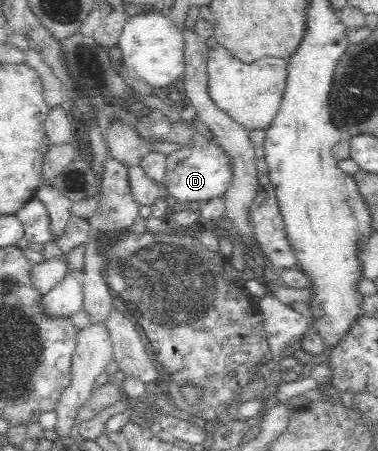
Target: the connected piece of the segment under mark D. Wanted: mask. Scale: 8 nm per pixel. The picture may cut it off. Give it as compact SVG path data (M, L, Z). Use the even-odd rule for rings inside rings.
M165 115L163 120L143 119L137 129L139 137L143 139L165 139L181 146L177 151L167 155L166 171L162 191L167 195L170 203L197 203L195 208L211 199L222 199L231 181L231 170L223 150L215 143L209 134L207 126L203 126L199 119L193 123L189 121L170 121Z

